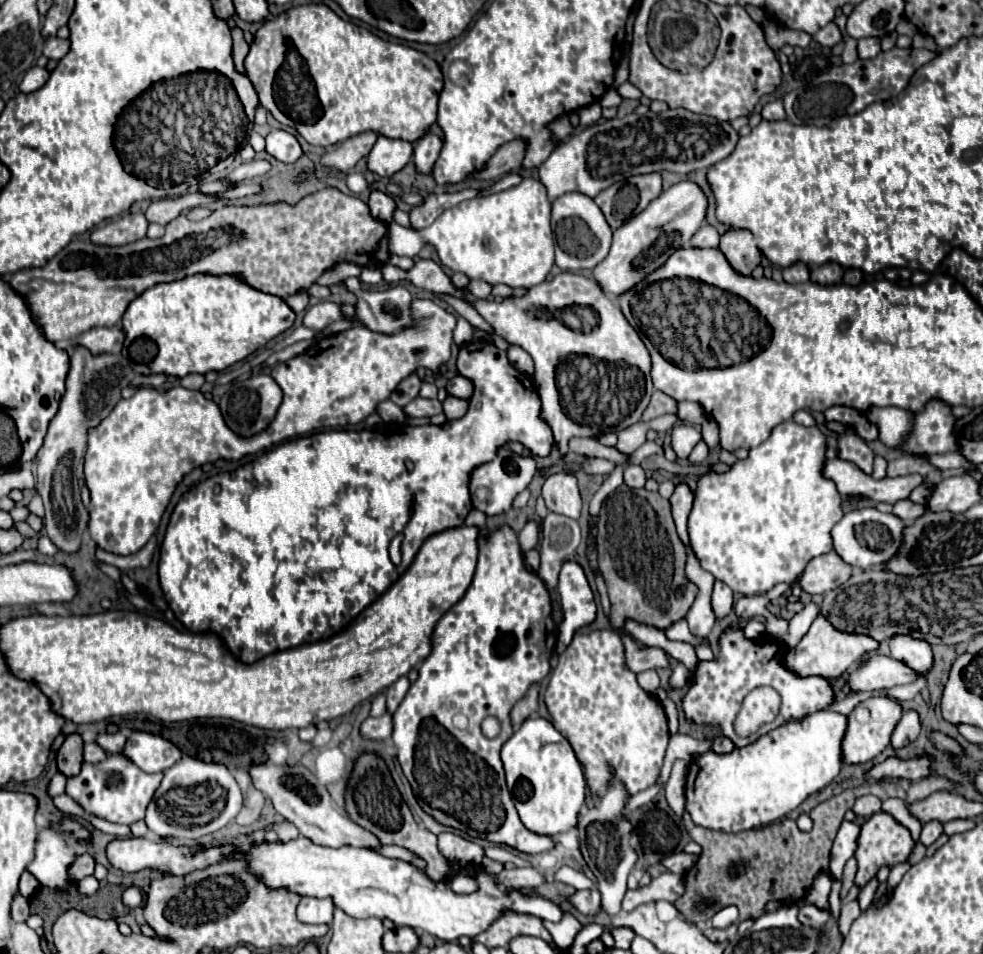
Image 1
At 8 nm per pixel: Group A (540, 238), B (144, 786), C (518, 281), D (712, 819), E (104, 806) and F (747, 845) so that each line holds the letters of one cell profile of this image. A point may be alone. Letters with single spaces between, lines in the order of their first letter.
A C
B E
D
F

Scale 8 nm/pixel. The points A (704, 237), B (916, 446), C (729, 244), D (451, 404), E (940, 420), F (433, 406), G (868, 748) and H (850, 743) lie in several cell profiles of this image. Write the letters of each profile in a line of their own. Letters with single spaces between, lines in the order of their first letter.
A
B E
C
D
F
G H

